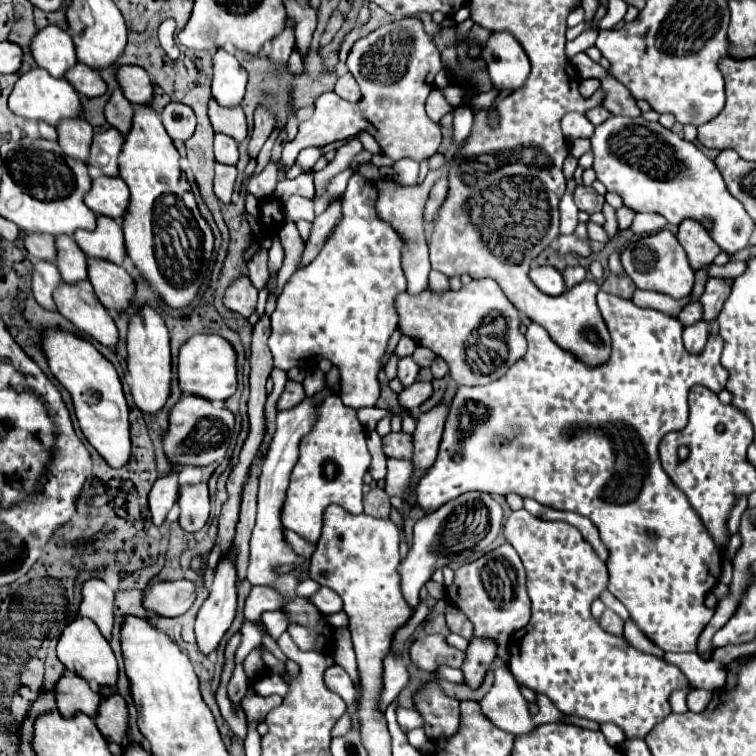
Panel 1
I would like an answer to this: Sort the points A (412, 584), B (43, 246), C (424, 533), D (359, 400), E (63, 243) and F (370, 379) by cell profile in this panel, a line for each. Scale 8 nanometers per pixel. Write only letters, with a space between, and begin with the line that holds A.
A C
B
D F
E

